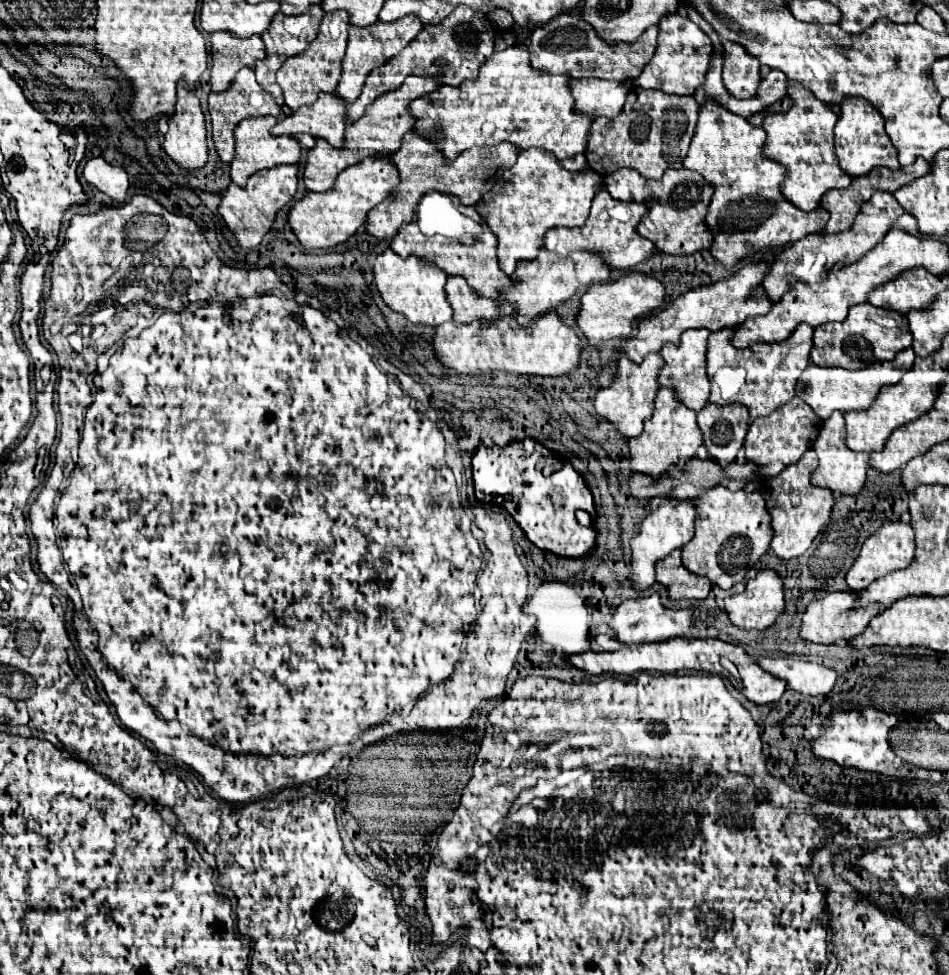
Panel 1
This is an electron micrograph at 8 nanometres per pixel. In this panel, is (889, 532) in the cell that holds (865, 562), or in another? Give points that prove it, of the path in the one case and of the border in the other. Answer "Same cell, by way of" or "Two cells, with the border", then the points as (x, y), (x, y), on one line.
Same cell, by way of (882, 549)

